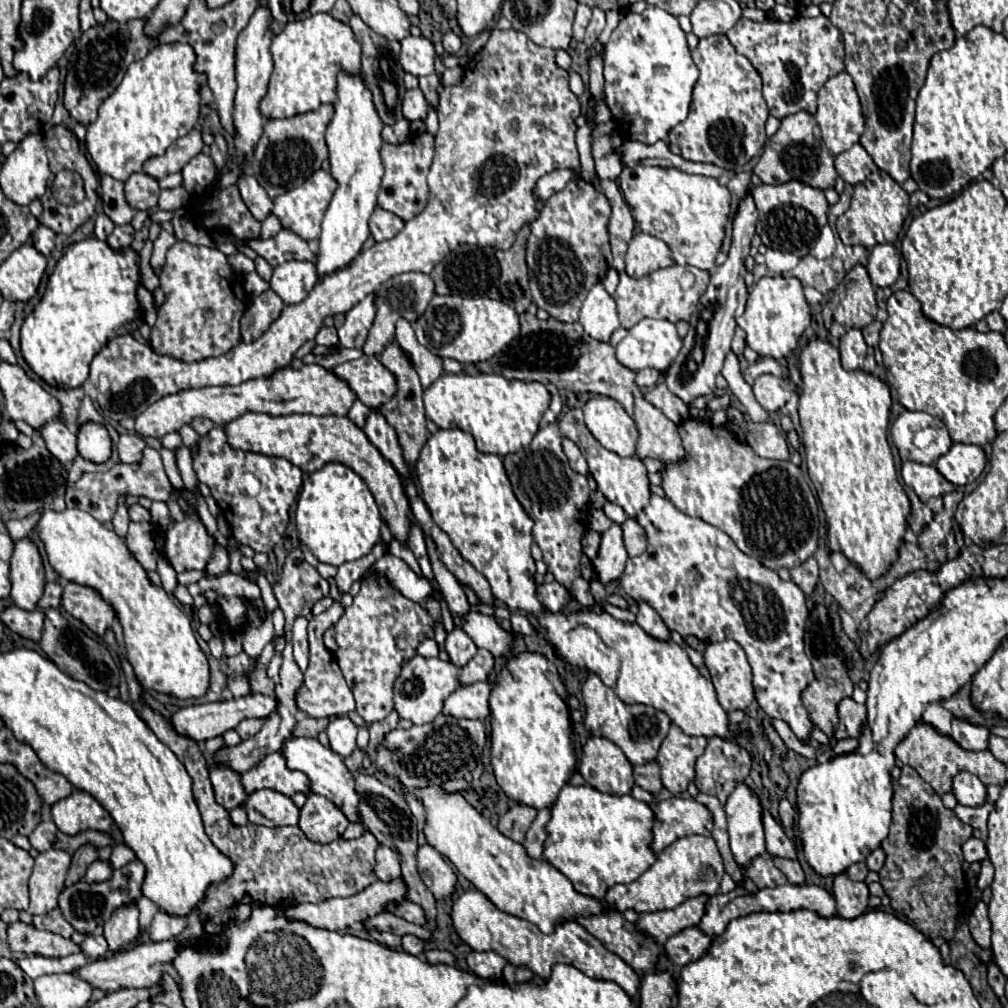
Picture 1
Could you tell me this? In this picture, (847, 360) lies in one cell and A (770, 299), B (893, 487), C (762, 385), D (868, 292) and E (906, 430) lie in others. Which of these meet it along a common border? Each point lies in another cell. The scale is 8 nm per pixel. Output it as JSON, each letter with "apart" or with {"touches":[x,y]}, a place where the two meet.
{"A":"apart","B":{"touches":[842,365]},"C":"apart","D":{"touches":[850,329]},"E":"apart"}

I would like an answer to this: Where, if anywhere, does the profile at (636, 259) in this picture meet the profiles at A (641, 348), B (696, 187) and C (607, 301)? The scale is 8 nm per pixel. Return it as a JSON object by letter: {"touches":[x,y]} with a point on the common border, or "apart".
{"A":"apart","B":{"touches":[660,240]},"C":"apart"}

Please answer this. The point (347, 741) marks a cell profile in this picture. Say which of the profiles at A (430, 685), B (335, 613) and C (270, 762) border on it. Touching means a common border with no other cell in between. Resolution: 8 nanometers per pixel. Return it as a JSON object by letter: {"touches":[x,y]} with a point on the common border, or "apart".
{"A":"apart","B":{"touches":[339,716]},"C":"apart"}

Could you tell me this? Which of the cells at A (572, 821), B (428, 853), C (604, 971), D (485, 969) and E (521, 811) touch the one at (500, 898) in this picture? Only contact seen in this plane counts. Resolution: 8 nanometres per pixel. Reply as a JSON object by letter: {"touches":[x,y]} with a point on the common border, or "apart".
{"A":{"touches":[571,882]},"B":{"touches":[441,854]},"C":{"touches":[519,916]},"D":"apart","E":{"touches":[505,834]}}

